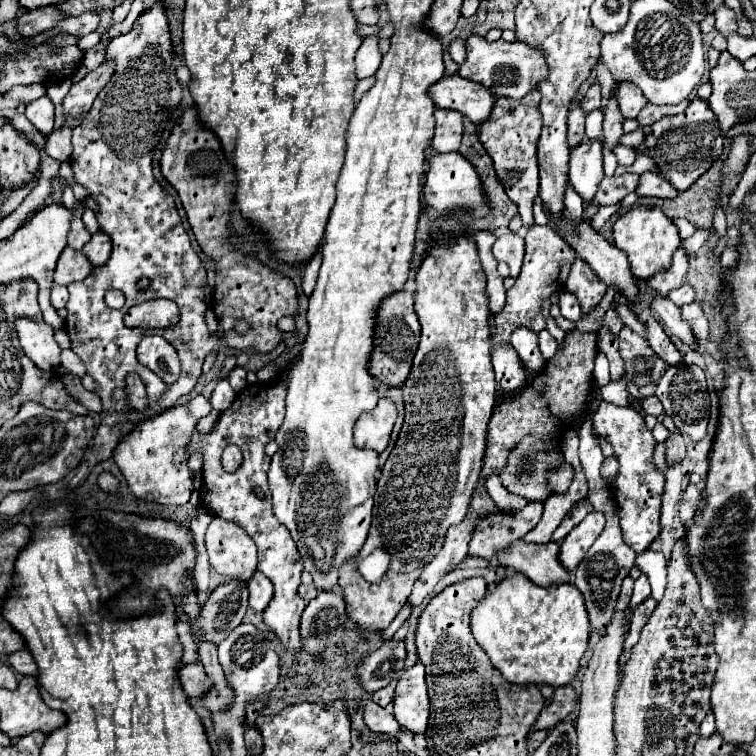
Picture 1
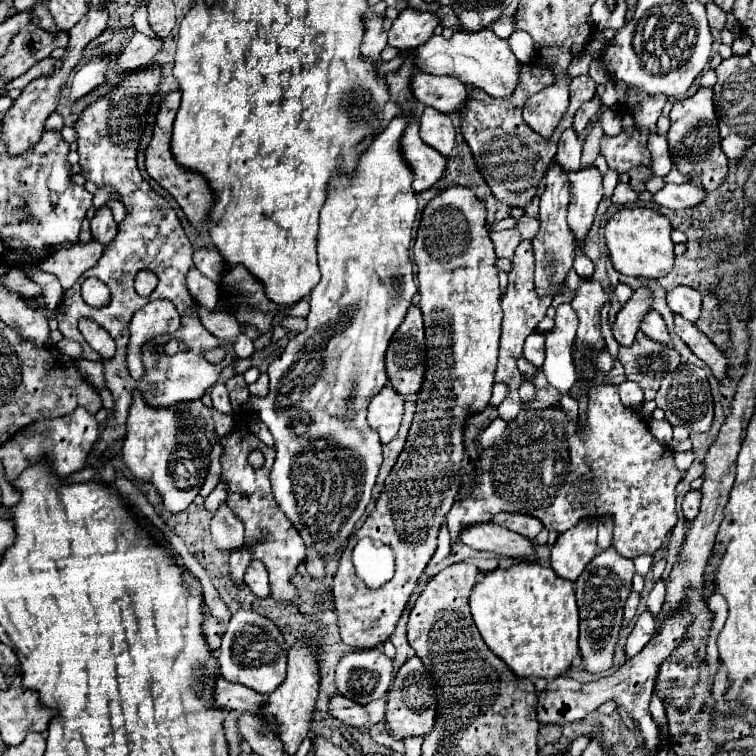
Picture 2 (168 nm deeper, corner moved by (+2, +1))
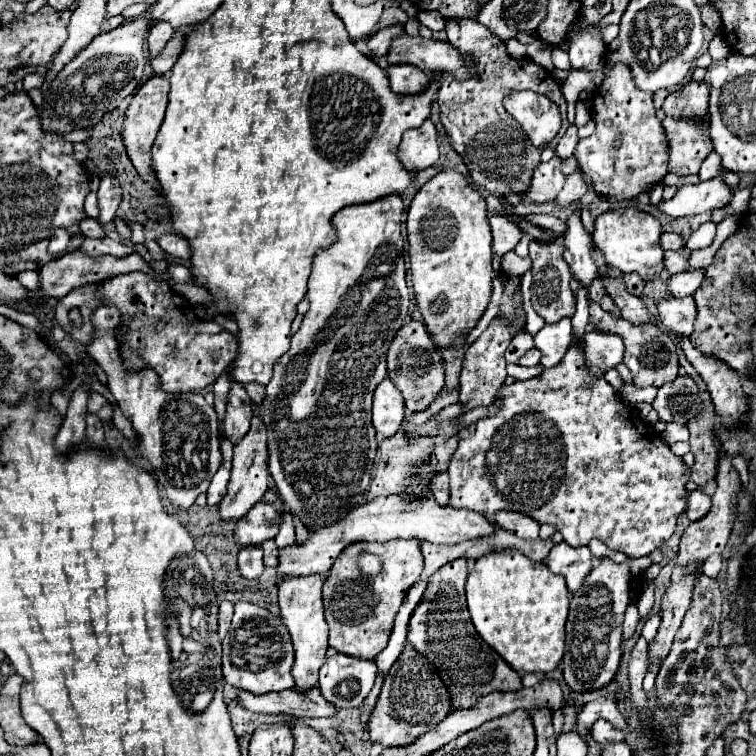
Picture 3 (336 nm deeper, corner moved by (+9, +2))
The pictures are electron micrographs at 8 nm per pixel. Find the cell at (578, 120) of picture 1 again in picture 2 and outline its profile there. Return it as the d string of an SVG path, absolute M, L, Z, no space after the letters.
M569 128L561 134L555 162L565 172L573 172L573 170L579 170L579 158L581 158L581 142L579 142L579 136L575 134L575 130Z

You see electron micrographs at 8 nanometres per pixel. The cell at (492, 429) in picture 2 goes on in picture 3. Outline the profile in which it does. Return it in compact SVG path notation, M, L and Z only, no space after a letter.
M454 435L447 439L443 445L435 446L434 453L437 459L437 474L447 471L449 461L458 446L458 442L458 436Z

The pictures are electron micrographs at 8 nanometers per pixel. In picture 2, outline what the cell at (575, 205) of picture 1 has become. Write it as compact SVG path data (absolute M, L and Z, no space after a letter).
M575 248L575 272L581 276L581 280L587 280L587 278L593 276L593 272L595 272L593 262L591 262L585 254L577 252L577 248Z

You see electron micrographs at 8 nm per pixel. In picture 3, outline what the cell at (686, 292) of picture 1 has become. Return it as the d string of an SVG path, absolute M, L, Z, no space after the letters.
M670 297L658 301L660 321L676 335L690 335L696 319L696 305L692 297Z

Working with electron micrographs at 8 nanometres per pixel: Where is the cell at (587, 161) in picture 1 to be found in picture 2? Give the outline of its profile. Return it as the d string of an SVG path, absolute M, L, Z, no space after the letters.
M597 168L577 170L569 174L571 180L571 204L567 224L571 234L575 236L577 246L585 246L585 238L591 230L597 204L603 198L601 174Z

